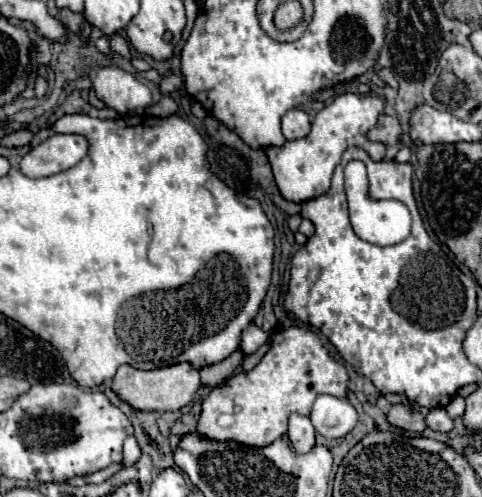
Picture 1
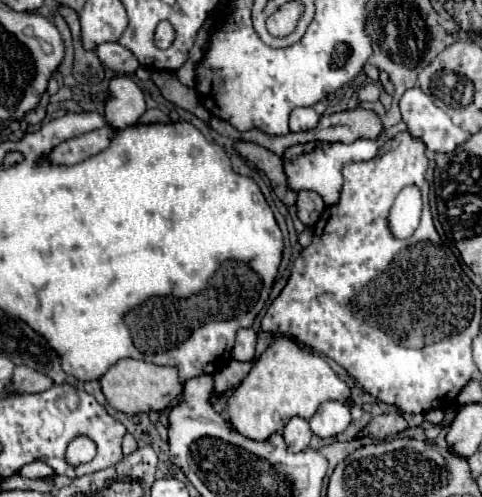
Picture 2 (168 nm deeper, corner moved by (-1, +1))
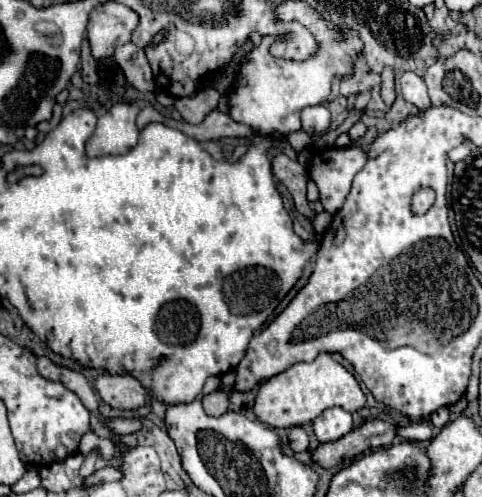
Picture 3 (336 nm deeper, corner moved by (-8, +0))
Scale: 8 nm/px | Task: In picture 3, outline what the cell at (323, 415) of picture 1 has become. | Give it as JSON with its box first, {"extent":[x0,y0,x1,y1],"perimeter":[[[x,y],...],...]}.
{"extent":[312,408,352,442],"perimeter":[[[328,408],[312,422],[314,434],[320,442],[332,442],[352,430],[352,416],[344,408]]]}

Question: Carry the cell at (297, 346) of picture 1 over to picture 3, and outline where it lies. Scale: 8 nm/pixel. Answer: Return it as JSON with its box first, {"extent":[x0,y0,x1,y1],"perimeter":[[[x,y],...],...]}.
{"extent":[254,352,366,428],"perimeter":[[[322,352],[314,362],[298,362],[284,370],[278,376],[260,384],[254,414],[260,422],[272,428],[292,428],[292,426],[306,426],[316,416],[320,416],[326,408],[340,406],[348,412],[360,410],[366,404],[366,396],[358,384],[358,380],[338,364],[332,354]]]}

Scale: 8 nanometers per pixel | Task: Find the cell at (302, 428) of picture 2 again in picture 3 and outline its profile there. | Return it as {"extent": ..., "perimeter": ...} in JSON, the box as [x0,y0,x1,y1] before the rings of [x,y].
{"extent":[288,426,308,452],"perimeter":[[[302,426],[290,428],[288,440],[290,440],[288,446],[290,446],[294,452],[304,452],[304,450],[308,448],[308,432],[306,432],[306,428],[302,428]]]}

